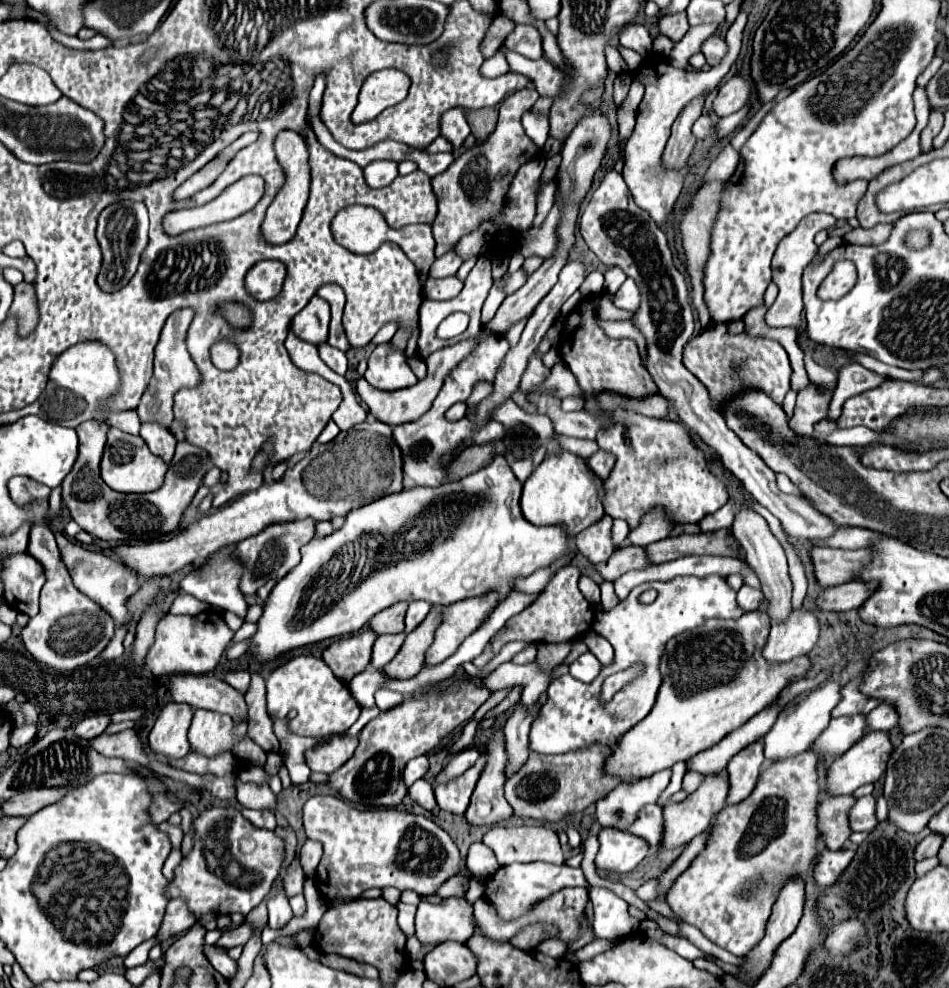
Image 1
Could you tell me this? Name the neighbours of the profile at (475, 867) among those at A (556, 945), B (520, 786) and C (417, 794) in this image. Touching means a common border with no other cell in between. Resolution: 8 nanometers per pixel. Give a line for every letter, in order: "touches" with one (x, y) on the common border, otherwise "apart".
A: apart
B: apart
C: apart

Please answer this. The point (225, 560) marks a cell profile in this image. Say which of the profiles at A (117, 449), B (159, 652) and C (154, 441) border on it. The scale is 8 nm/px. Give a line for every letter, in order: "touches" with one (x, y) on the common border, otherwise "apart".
A: apart
B: touches (216, 608)
C: apart

